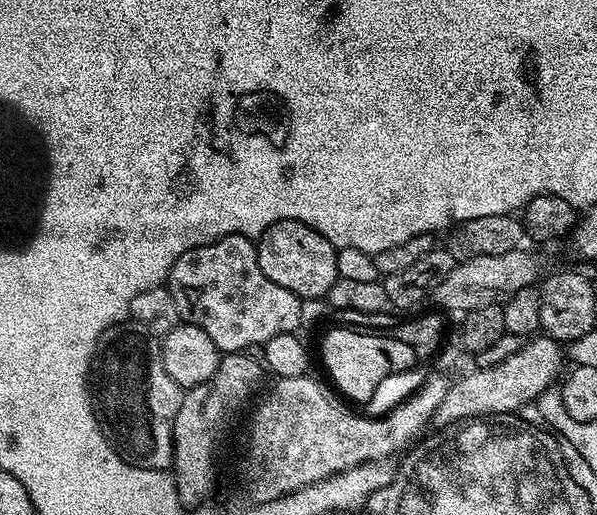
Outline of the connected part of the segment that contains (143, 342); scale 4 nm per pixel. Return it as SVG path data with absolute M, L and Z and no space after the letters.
M130 323L106 329L96 343L94 357L90 361L88 388L92 394L94 413L103 433L109 436L114 450L129 465L141 469L171 468L174 460L174 420L176 411L180 411L184 389L174 382L168 371L164 371L161 344L151 334Z

